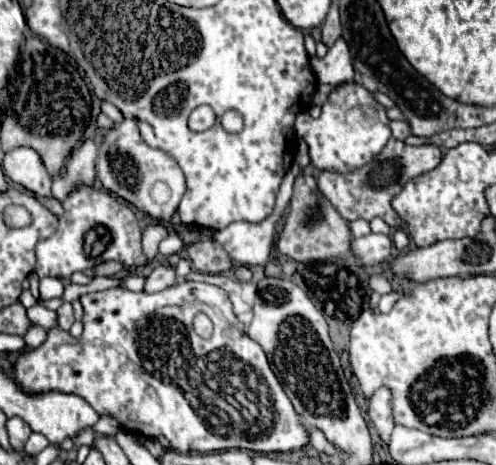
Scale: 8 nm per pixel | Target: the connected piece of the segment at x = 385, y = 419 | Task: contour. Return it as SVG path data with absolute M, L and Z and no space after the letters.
M386 387L378 389L370 403L368 403L368 417L372 425L376 427L380 439L384 443L390 441L390 433L394 429L394 419L392 419L392 409L390 409L390 391Z

